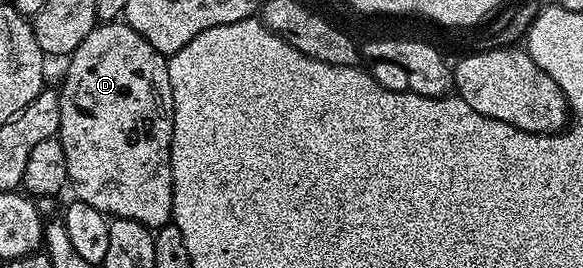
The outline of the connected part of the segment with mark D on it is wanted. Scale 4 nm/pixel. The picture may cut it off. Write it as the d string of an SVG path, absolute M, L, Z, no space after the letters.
M101 22L79 42L73 55L68 57L69 69L65 72L65 81L59 87L59 130L57 136L63 146L63 154L67 162L68 183L73 184L76 199L87 202L87 206L95 206L95 210L104 212L110 218L134 220L144 224L150 230L162 228L173 218L173 179L169 165L169 147L173 137L173 91L169 81L169 66L166 57L151 46L139 33L124 22Z

